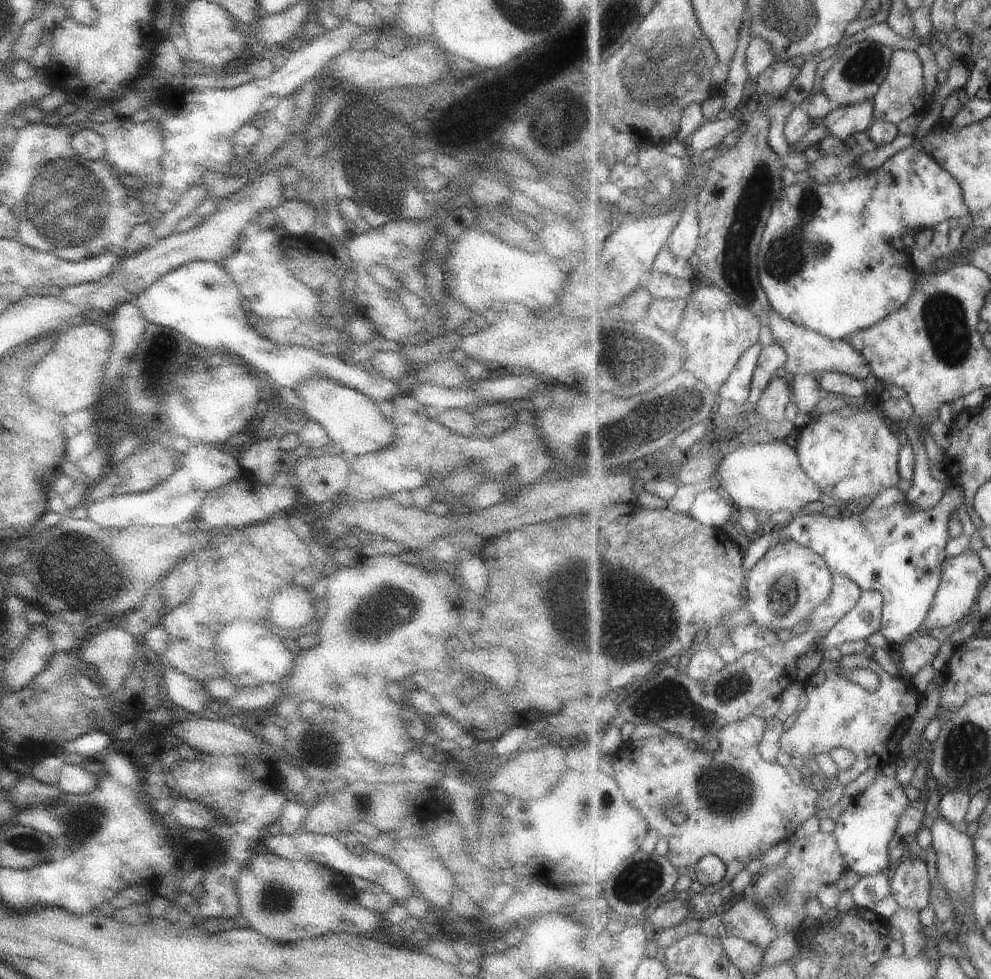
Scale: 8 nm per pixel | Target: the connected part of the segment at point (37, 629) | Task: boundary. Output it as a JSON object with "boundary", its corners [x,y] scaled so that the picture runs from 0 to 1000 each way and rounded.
{"boundary":[[[43,638],[34,639],[28,653],[7,676],[2,691],[3,705],[16,708],[29,701],[48,681],[57,665]]]}

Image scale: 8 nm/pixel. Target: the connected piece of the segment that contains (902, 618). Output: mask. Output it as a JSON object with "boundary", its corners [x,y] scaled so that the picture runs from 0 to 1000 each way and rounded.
{"boundary":[[[905,495],[904,497],[892,501],[879,515],[873,516],[874,521],[870,521],[868,525],[862,525],[860,529],[838,529],[838,527],[834,527],[834,525],[811,525],[811,527],[805,527],[805,529],[791,541],[791,550],[803,550],[807,556],[817,558],[819,562],[823,562],[823,565],[827,566],[827,568],[835,573],[840,585],[842,584],[842,586],[844,586],[844,584],[846,584],[849,588],[860,591],[861,594],[864,594],[872,604],[887,604],[893,610],[893,623],[891,625],[891,639],[889,646],[894,653],[897,654],[898,658],[903,658],[904,661],[906,661],[914,657],[920,650],[926,649],[926,646],[928,646],[926,641],[928,641],[928,639],[931,641],[936,625],[942,620],[942,609],[946,609],[952,590],[952,577],[957,571],[957,568],[955,568],[955,560],[957,560],[957,556],[959,556],[960,534],[961,531],[969,525],[972,515],[975,515],[974,504],[968,496],[957,499],[951,512],[940,520],[932,520],[919,513],[915,495]]]}

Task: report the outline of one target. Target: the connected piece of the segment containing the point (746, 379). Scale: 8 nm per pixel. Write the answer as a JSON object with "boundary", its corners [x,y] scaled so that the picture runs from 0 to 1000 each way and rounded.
{"boundary":[[[769,351],[762,352],[749,367],[742,381],[735,386],[733,392],[726,401],[729,409],[740,410],[751,417],[753,410],[758,404],[758,391],[762,386],[762,381],[766,372],[766,367],[770,362]]]}

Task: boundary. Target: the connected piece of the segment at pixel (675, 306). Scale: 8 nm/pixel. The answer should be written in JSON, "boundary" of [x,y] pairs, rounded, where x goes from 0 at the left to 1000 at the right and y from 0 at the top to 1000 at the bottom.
{"boundary":[[[695,304],[661,305],[655,316],[652,329],[665,334],[676,342],[680,342],[688,330]]]}

